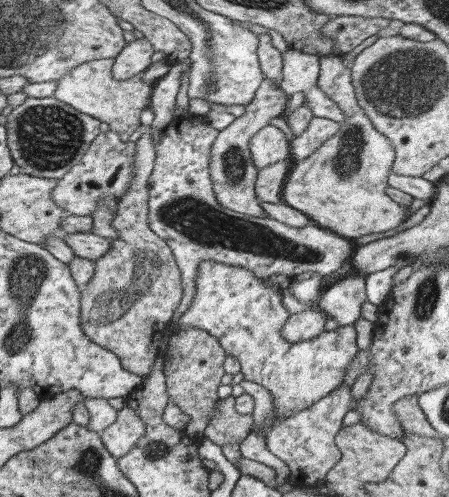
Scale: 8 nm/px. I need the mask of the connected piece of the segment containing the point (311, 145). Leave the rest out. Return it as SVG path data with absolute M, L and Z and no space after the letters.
M312 117L306 130L296 135L290 145L290 155L295 161L313 154L323 143L334 136L341 127L339 122L324 117Z

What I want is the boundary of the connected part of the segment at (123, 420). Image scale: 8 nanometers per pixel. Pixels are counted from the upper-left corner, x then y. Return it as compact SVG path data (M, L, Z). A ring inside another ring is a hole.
M126 406L117 412L117 420L100 433L101 442L108 453L116 460L126 456L138 440L146 434L146 426L142 423L134 408Z

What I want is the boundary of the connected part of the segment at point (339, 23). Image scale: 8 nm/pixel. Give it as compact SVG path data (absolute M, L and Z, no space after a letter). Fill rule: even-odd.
M340 16L321 26L321 34L329 36L335 42L333 54L341 57L349 53L366 38L378 34L388 27L390 19L366 18L360 16Z

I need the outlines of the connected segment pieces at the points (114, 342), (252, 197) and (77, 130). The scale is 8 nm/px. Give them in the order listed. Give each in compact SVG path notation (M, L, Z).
M151 125L141 127L142 136L135 142L135 157L133 160L133 177L131 178L127 191L118 199L116 199L117 211L115 212L114 220L112 220L112 227L118 232L118 236L111 239L111 247L104 256L95 260L95 271L93 277L89 280L88 284L82 288L81 291L81 303L80 303L80 326L84 331L84 334L96 344L107 348L110 352L113 352L122 363L124 370L133 372L138 376L144 376L150 372L150 369L154 366L154 361L159 355L159 348L161 345L161 339L168 334L169 322L173 317L176 307L180 304L181 298L183 297L183 286L181 283L181 272L175 256L171 251L171 248L167 245L165 240L162 240L157 234L154 234L149 227L148 211L149 211L149 196L148 196L148 181L149 176L152 174L153 166L155 163L155 146L153 145L153 136L151 135Z
M265 79L260 84L260 88L256 91L250 104L245 106L246 112L242 116L236 117L230 126L224 130L219 130L211 148L209 173L215 197L224 208L247 216L268 217L265 210L260 206L255 193L255 182L259 172L252 162L249 142L254 134L269 124L272 118L283 114L282 110L286 109L289 100L290 96L280 89L280 85L278 86L270 79Z
M28 97L6 116L7 145L21 173L57 180L76 166L90 143L101 133L100 121L57 98Z

